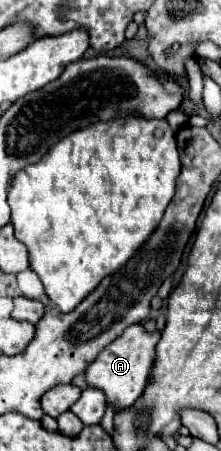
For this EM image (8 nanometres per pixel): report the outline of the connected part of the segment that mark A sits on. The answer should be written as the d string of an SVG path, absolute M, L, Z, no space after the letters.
M130 325L118 339L114 339L108 347L104 347L98 353L98 357L86 367L84 371L86 383L90 387L100 389L106 395L106 405L114 407L116 413L132 407L142 395L154 363L154 351L156 351L158 339L160 339L158 331L146 333L142 325Z

